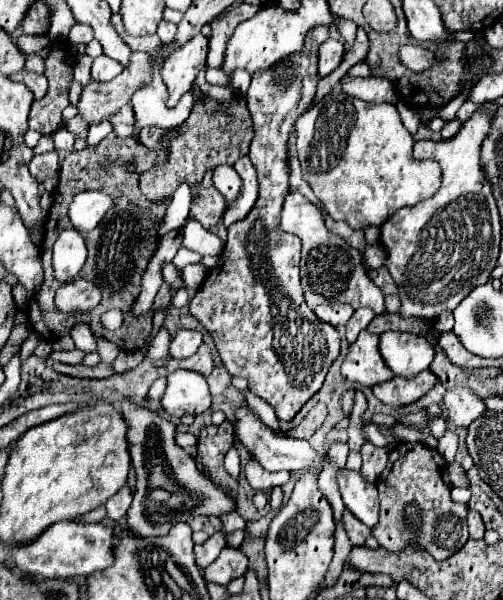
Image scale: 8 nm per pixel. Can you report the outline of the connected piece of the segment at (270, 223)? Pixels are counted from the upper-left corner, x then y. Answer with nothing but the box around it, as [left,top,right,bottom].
[191,25,339,421]

